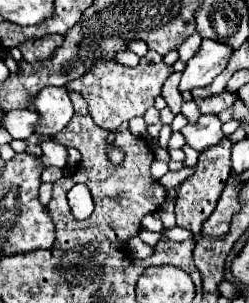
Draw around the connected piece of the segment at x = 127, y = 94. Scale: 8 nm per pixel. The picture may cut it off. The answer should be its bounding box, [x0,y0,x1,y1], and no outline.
[65,51,173,129]

